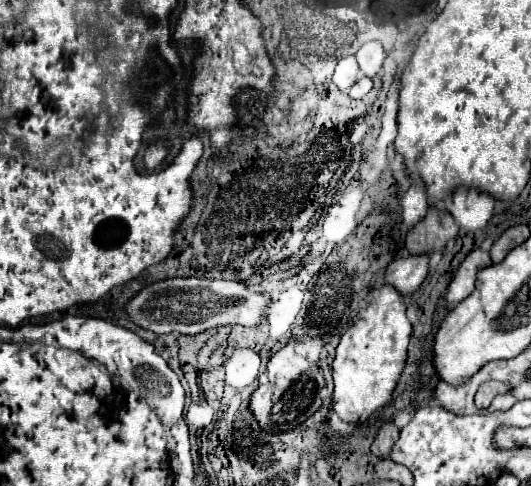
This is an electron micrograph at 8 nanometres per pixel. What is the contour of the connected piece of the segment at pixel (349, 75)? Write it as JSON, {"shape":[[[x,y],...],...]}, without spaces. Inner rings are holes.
{"shape":[[[346,56],[338,62],[336,70],[334,70],[334,76],[332,76],[332,82],[340,88],[340,90],[348,90],[354,80],[356,80],[356,74],[358,74],[358,64],[356,64],[356,58],[354,56]]]}

